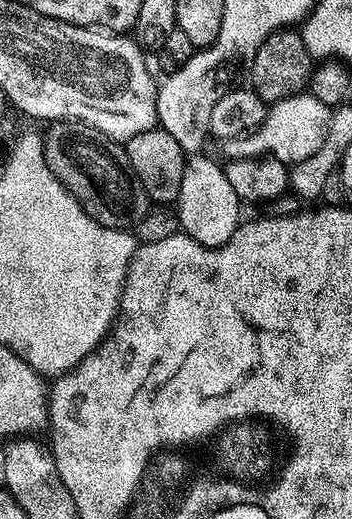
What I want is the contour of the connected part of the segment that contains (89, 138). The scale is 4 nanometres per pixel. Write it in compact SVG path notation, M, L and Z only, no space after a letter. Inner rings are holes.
M89 129L53 131L47 135L49 168L60 183L79 201L81 208L99 225L132 232L151 210L151 200L143 185L133 178L124 146Z

